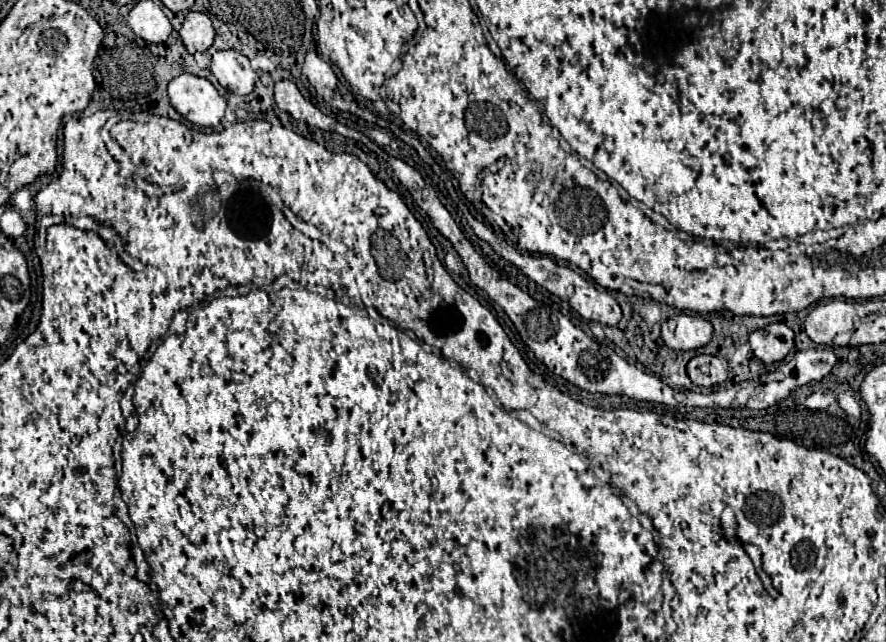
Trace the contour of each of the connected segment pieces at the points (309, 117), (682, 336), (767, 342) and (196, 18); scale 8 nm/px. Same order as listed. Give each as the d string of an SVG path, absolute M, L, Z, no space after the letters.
M283 79L283 81L275 83L275 101L281 111L287 111L295 119L301 119L307 125L325 129L325 115L299 93L299 89L293 81Z
M673 315L661 323L661 339L669 349L691 351L711 341L713 325L697 315Z
M771 323L749 335L751 351L763 363L783 361L793 349L793 331L785 323Z
M189 11L185 15L179 35L181 35L187 51L197 53L197 51L207 51L211 47L213 37L215 37L215 29L213 29L211 19L205 13Z

